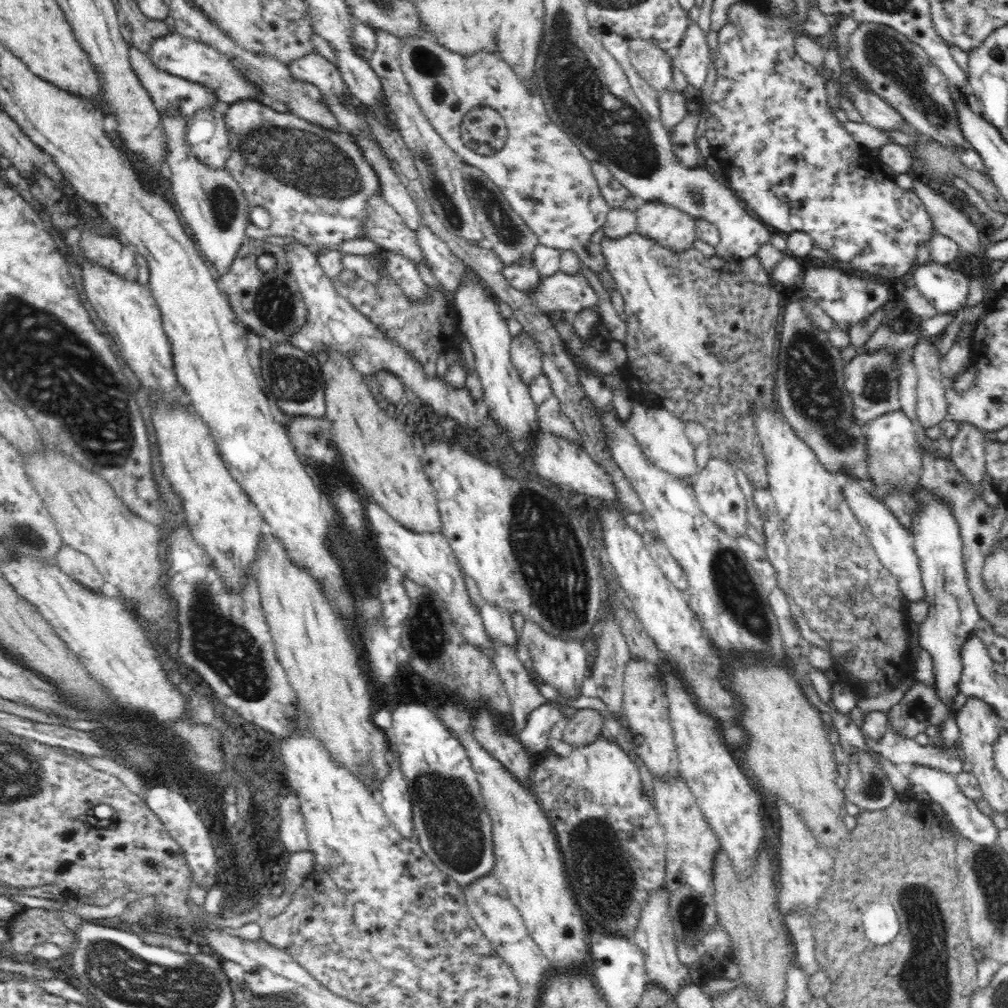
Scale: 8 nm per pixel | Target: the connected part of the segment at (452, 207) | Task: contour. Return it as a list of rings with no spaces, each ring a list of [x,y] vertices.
[[[375,29],[374,32],[377,37],[377,48],[370,55],[369,65],[379,76],[386,98],[386,106],[388,106],[394,120],[394,126],[399,129],[399,133],[412,155],[430,206],[438,215],[441,224],[452,234],[465,239],[470,245],[483,246],[485,237],[482,235],[480,225],[477,223],[465,191],[465,178],[461,171],[465,162],[435,131],[431,122],[428,122],[428,119],[422,113],[418,101],[414,98],[409,82],[406,80],[399,63],[400,49],[402,49],[404,40],[389,32]]]

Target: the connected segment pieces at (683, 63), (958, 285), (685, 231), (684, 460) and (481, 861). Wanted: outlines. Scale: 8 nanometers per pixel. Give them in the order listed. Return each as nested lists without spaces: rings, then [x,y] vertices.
[[[693,21],[684,33],[682,43],[675,49],[676,58],[680,61],[680,70],[685,74],[688,84],[692,84],[694,88],[702,88],[710,66],[707,36]]]
[[[931,261],[914,270],[915,288],[936,307],[936,313],[959,313],[966,305],[970,278],[966,271],[954,271]]]
[[[639,202],[635,232],[656,240],[670,251],[684,253],[693,250],[696,237],[695,219],[683,210],[663,202]]]
[[[634,404],[631,415],[627,419],[627,427],[635,436],[636,442],[656,466],[673,474],[675,477],[685,479],[688,476],[694,477],[697,472],[695,450],[689,441],[685,431],[685,422],[664,408],[654,408],[650,404]]]
[[[400,701],[391,712],[393,727],[391,741],[398,756],[399,768],[408,782],[412,799],[412,827],[424,853],[451,876],[461,887],[476,882],[478,878],[492,873],[494,868],[492,821],[485,807],[477,775],[472,768],[464,746],[456,735],[440,720],[435,710],[428,710],[420,701]]]

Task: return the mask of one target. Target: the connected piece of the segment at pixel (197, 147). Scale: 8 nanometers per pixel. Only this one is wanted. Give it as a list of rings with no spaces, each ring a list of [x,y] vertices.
[[[222,105],[196,110],[187,117],[185,138],[193,154],[206,166],[225,168],[230,156],[231,140]]]

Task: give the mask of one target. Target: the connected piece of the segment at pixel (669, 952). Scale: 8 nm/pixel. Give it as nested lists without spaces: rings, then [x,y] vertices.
[[[666,883],[658,890],[652,890],[648,894],[647,902],[644,902],[642,912],[640,912],[638,928],[632,933],[631,939],[644,955],[649,980],[659,986],[672,1001],[676,1002],[678,992],[682,990],[684,984],[690,984],[691,977],[686,966],[678,959],[676,940],[669,917],[669,900],[669,890],[667,890]]]

